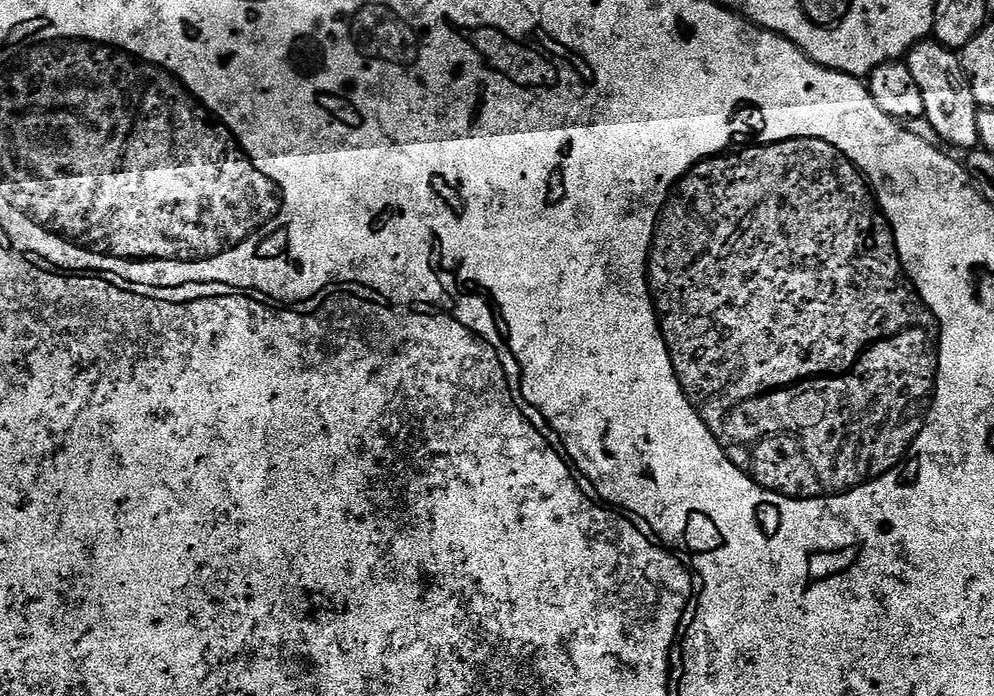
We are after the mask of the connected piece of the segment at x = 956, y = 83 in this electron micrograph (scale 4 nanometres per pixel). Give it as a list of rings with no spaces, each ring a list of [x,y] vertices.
[[[935,38],[920,40],[909,48],[906,63],[918,90],[922,90],[923,119],[945,140],[949,149],[975,149],[978,145],[978,114],[974,90],[962,70],[959,55],[946,45],[938,43]]]

